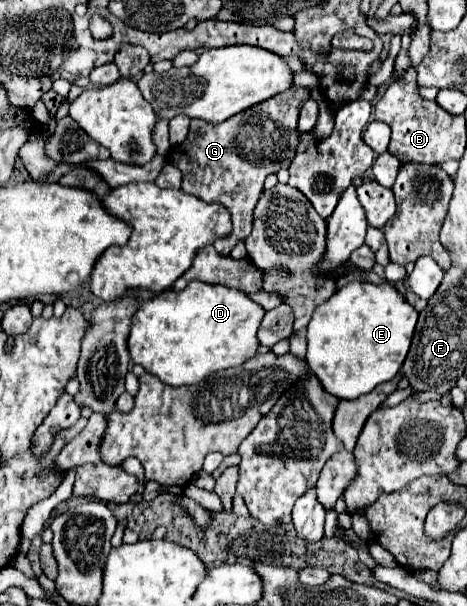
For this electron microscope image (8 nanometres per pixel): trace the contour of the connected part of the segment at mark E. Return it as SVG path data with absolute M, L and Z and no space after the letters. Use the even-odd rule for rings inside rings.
M349 281L333 297L321 303L309 325L307 325L307 355L305 361L311 373L321 381L327 393L335 395L337 399L357 399L373 391L377 385L391 381L405 361L409 351L409 343L415 331L419 311L389 283L373 285L365 281Z

